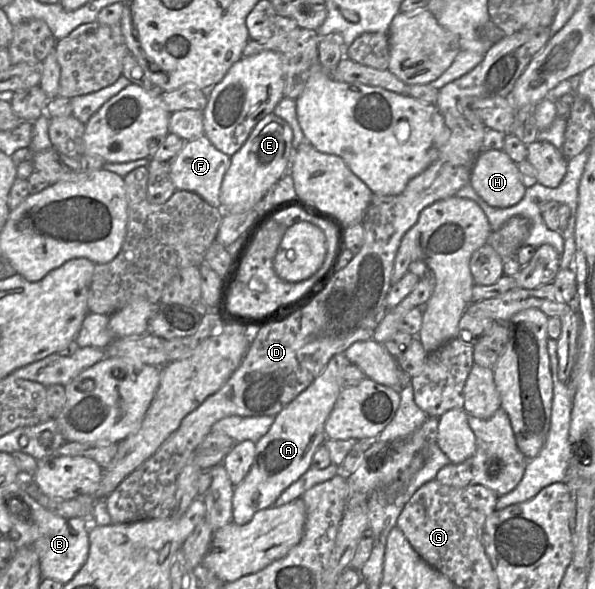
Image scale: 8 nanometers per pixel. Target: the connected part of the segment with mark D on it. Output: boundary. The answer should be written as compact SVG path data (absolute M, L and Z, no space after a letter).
M550 27L523 29L505 35L485 53L482 61L471 71L439 89L436 107L450 130L448 141L440 148L437 158L419 175L412 178L399 195L373 194L362 219L364 244L358 254L337 271L326 288L313 301L282 322L271 323L259 330L253 329L255 337L246 354L226 383L210 395L181 422L179 428L140 467L127 476L106 499L112 523L134 523L146 519L163 519L174 515L178 478L191 460L191 455L202 440L212 432L212 426L228 416L276 416L287 404L304 391L324 370L329 360L343 353L353 343L373 339L374 332L387 313L386 296L391 287L394 261L405 233L416 224L422 210L434 202L452 196L470 183L470 175L477 157L482 152L486 126L472 109L476 99L492 96L506 97L515 82L534 56L553 36Z

